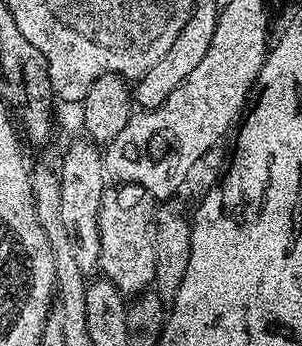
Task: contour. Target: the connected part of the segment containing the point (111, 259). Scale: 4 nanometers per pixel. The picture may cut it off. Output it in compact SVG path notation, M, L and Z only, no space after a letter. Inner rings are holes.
M131 183L107 186L103 193L98 217L100 239L98 266L101 274L113 282L126 297L137 296L153 284L156 273L156 256L153 249L155 210L156 200L154 196L147 195L143 187L137 187Z

